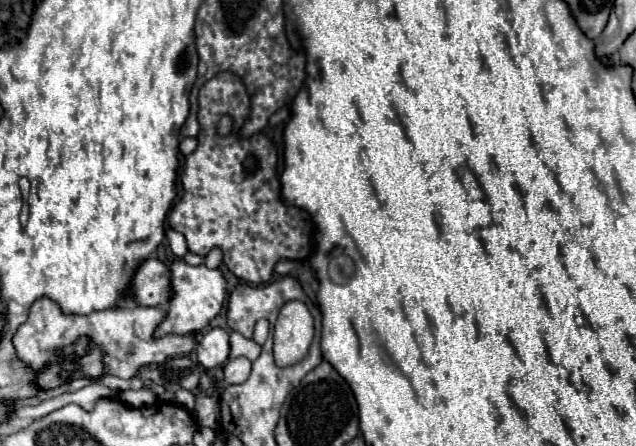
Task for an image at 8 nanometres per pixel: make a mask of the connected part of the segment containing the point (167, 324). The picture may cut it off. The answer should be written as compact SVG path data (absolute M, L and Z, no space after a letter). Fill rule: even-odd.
M184 261L172 263L170 271L176 295L168 303L170 317L166 317L162 329L158 329L158 337L162 337L162 333L190 333L204 329L220 313L226 301L226 277L222 275L220 269L208 269L206 265L194 267Z

